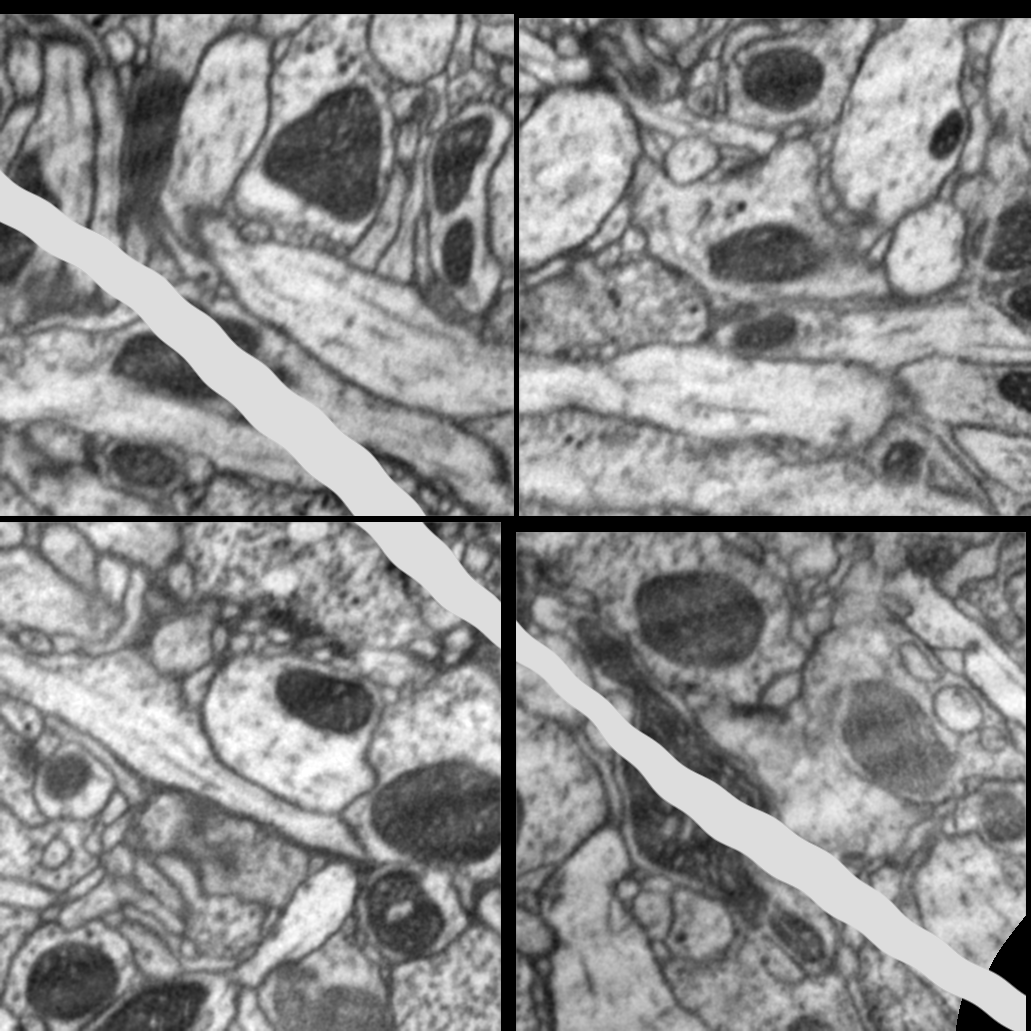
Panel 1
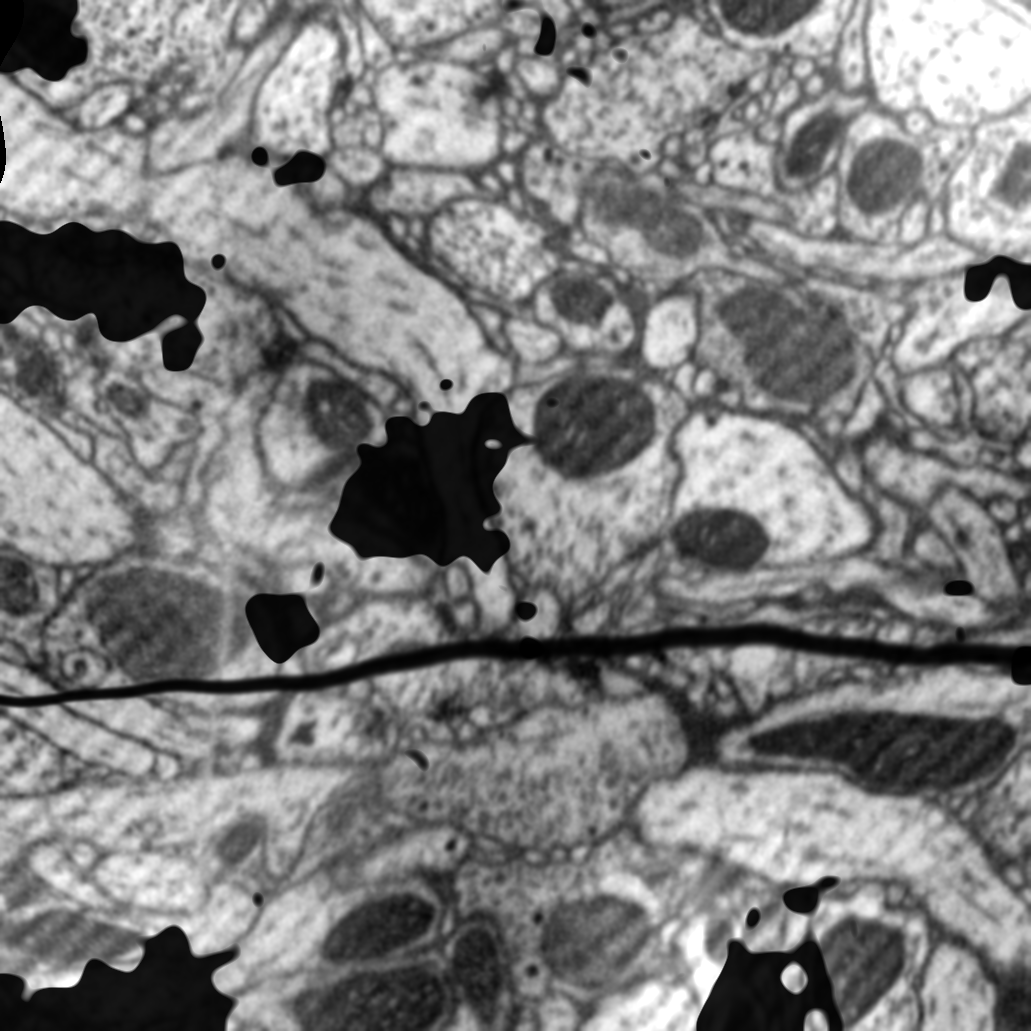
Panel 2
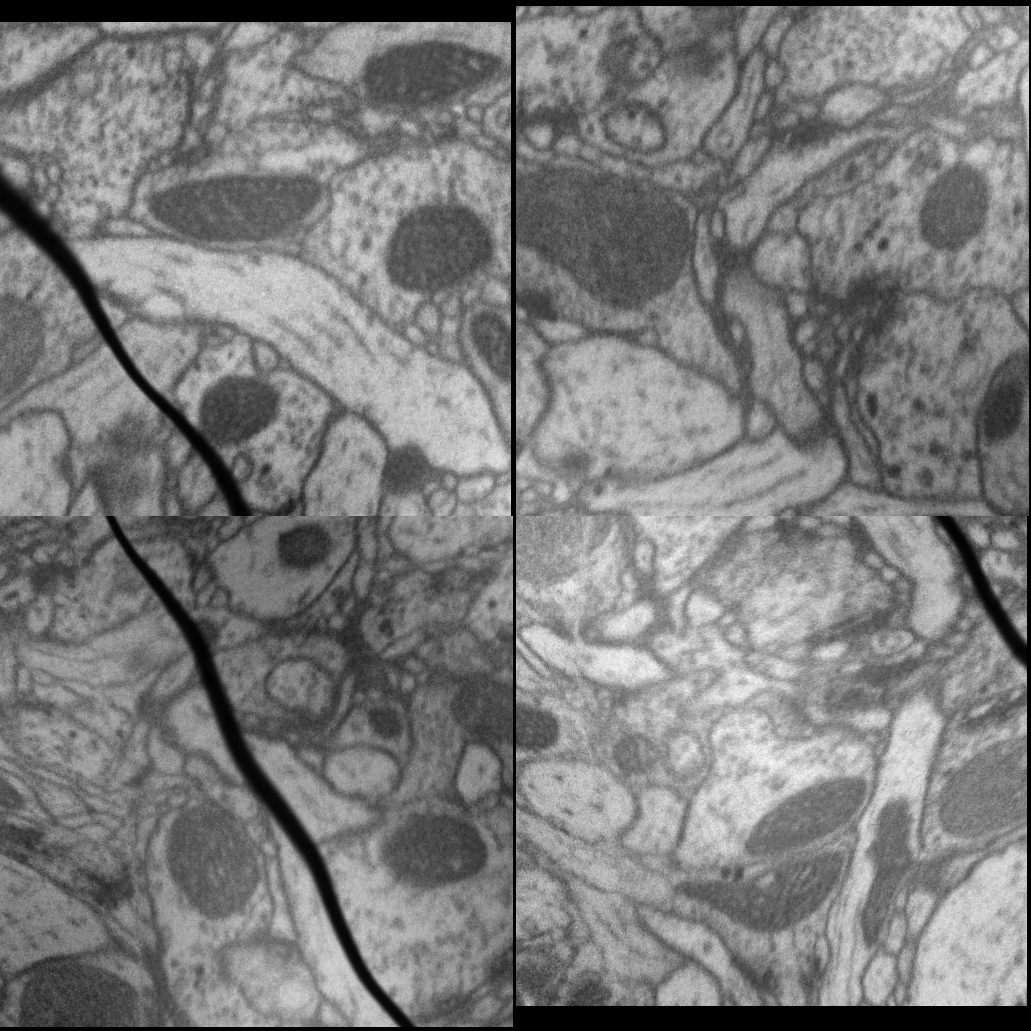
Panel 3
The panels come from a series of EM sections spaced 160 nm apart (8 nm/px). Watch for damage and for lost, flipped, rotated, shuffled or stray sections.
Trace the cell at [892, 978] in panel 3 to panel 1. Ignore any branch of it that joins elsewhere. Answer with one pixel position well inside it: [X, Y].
[687, 158]

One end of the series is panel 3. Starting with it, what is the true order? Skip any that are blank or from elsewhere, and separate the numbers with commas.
3, 2, 1

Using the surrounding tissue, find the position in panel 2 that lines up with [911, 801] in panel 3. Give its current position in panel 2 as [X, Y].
[503, 937]

